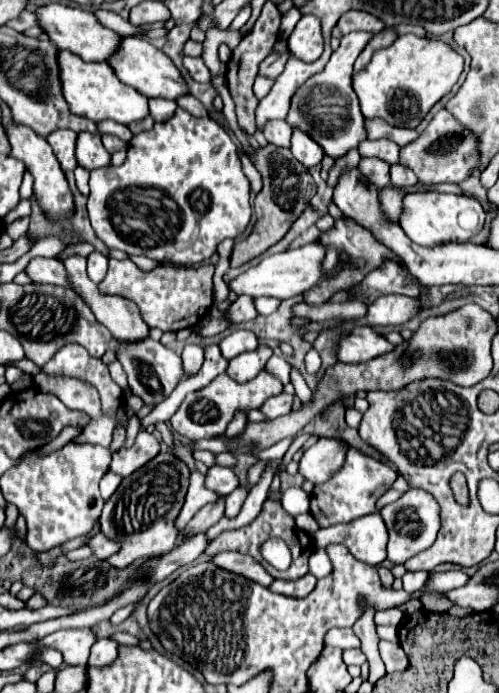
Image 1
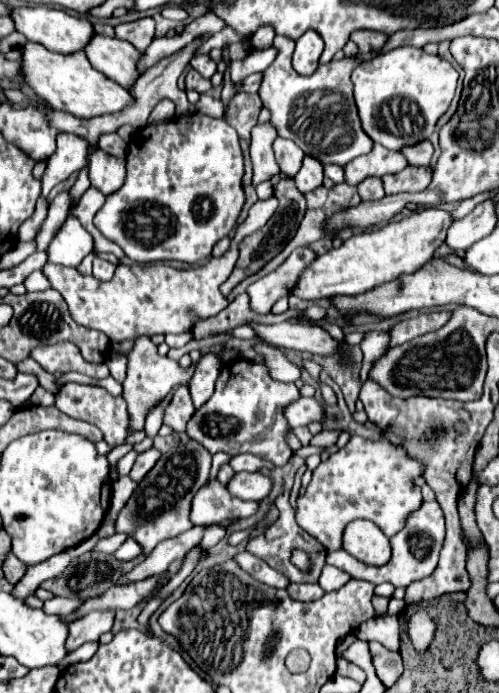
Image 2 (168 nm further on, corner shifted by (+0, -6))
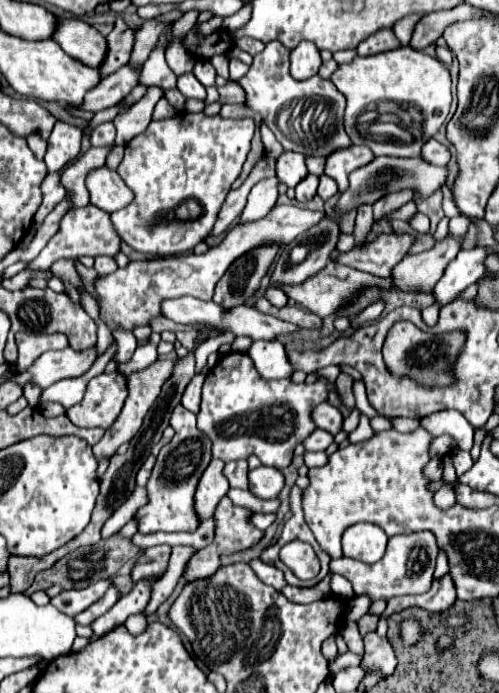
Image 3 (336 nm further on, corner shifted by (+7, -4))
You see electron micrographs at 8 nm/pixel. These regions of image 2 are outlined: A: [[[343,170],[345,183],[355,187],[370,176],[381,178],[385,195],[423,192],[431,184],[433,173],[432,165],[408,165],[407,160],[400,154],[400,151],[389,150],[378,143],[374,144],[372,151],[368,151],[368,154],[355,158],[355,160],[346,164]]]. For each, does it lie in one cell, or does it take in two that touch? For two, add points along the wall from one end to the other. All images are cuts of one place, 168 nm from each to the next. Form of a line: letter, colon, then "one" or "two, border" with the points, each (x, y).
A: two, border (407, 165), (399, 171), (390, 172), (380, 177)

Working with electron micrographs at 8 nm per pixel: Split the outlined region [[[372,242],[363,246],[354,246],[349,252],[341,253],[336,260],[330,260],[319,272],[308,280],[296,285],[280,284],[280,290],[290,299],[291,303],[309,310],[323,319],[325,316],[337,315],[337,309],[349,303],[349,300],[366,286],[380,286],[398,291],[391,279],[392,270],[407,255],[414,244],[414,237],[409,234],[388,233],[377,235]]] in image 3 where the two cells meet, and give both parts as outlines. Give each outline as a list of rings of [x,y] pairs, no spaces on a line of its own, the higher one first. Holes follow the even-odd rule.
[[[383,233],[376,237],[373,242],[341,253],[336,262],[378,278],[389,278],[395,265],[414,244],[414,237],[404,233]]]
[[[332,259],[323,269],[313,274],[308,280],[296,285],[280,284],[280,290],[285,292],[285,295],[290,299],[291,303],[300,305],[300,307],[309,310],[309,312],[312,312],[323,319],[325,316],[337,315],[337,309],[342,308],[343,305],[349,303],[349,300],[351,300],[359,290],[366,288],[366,286],[373,285],[398,291],[391,277],[378,278],[372,274],[361,272],[361,270],[342,265],[340,262],[336,262],[336,260]]]

